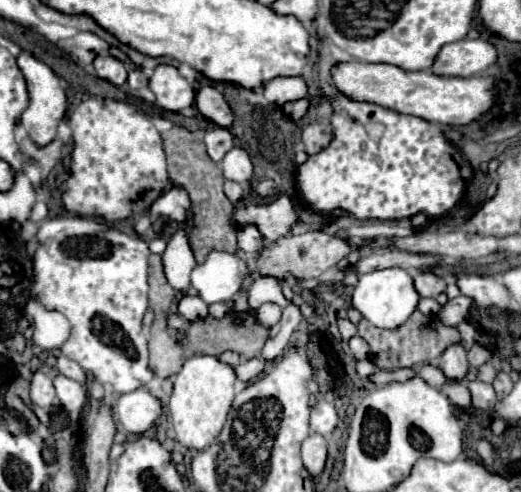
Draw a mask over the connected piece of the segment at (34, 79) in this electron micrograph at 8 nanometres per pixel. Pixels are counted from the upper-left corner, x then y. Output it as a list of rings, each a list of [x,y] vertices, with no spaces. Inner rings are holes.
[[[27,51],[19,53],[17,65],[19,65],[19,69],[21,69],[21,73],[23,73],[25,81],[27,81],[27,93],[29,93],[29,105],[21,113],[21,125],[27,129],[29,137],[37,145],[47,145],[49,141],[55,139],[57,125],[59,125],[59,121],[67,113],[67,95],[65,95],[65,89],[61,87],[59,75],[49,65],[45,65],[41,59],[31,57]]]

